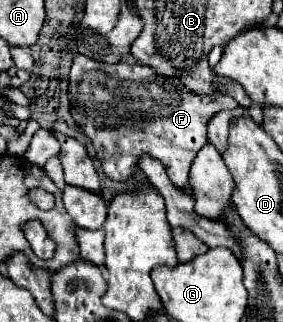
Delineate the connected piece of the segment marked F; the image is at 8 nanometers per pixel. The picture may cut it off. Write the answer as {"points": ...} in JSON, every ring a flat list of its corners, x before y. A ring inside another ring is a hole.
{"points":[[75,54,69,76,71,116,93,142,103,170,113,180,133,174,139,154,151,154,165,162,171,182,189,190,189,168,197,152,207,144,207,122,213,114,239,104,229,96,199,96,173,80,159,76,141,64,103,64,83,54],[135,84,145,84,145,104,135,94]]}

